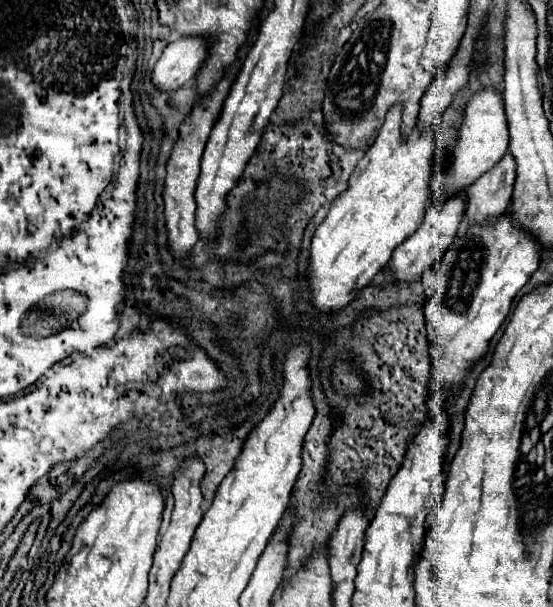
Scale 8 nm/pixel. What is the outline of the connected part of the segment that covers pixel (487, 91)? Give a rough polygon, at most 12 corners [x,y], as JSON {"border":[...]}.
{"border":[[484,88],[464,110],[450,168],[436,158],[444,204],[508,152],[502,96]]}

